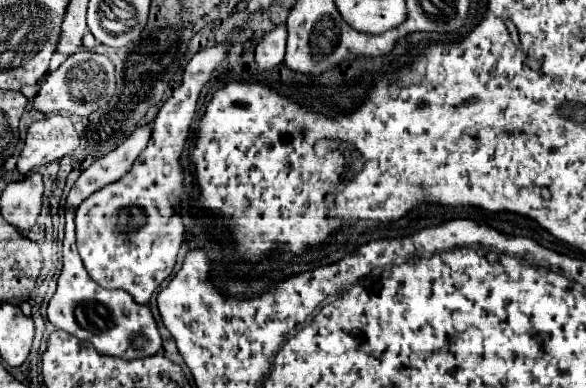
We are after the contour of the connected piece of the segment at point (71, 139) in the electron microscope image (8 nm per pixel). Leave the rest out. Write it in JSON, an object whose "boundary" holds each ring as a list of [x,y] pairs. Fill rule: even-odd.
{"boundary":[[[48,115],[30,125],[16,169],[26,175],[34,167],[62,159],[78,147],[78,133],[68,115]]]}

